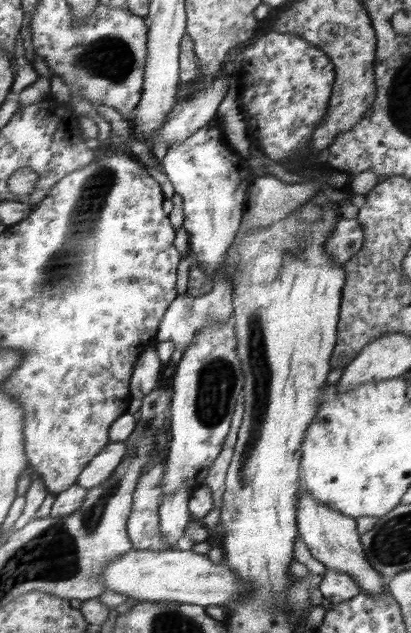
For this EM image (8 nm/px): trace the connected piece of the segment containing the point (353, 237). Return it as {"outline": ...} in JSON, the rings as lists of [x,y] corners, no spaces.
{"outline":[[[353,214],[336,222],[335,229],[332,230],[331,237],[326,241],[327,254],[331,258],[344,265],[353,255],[356,255],[362,247],[364,232],[361,225]]]}

